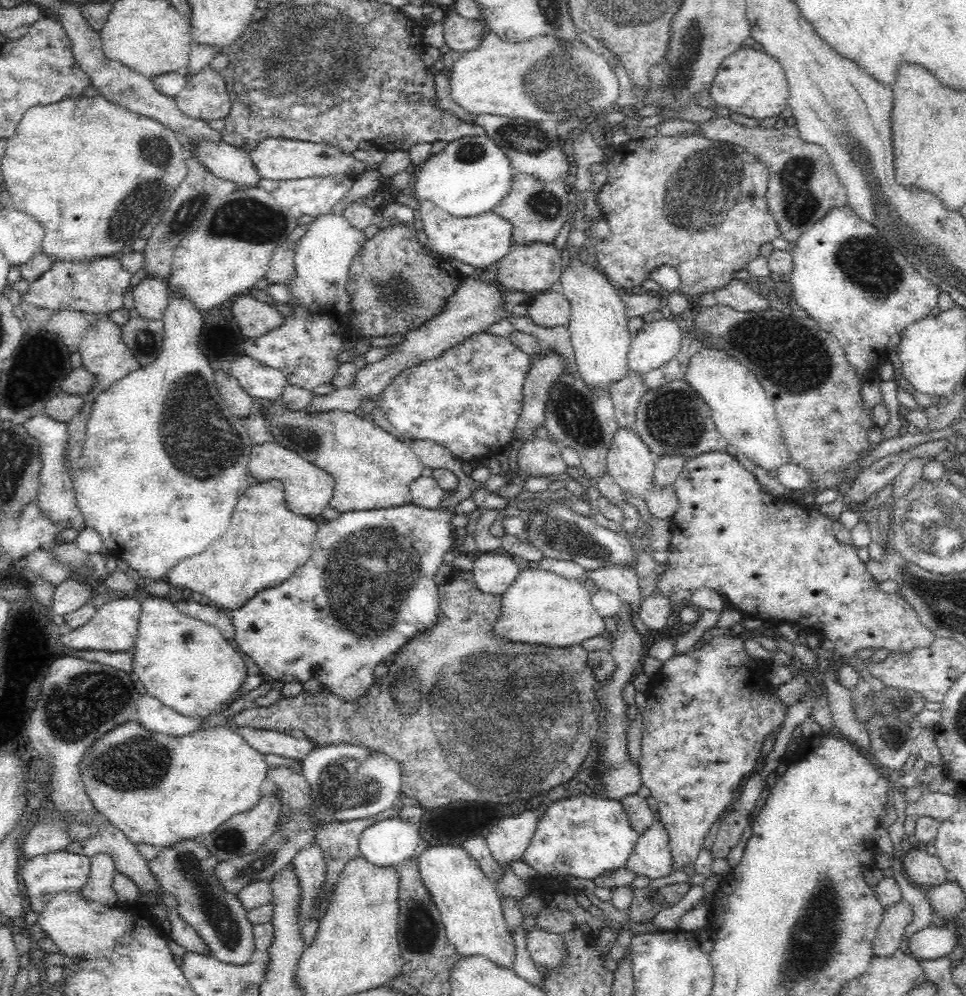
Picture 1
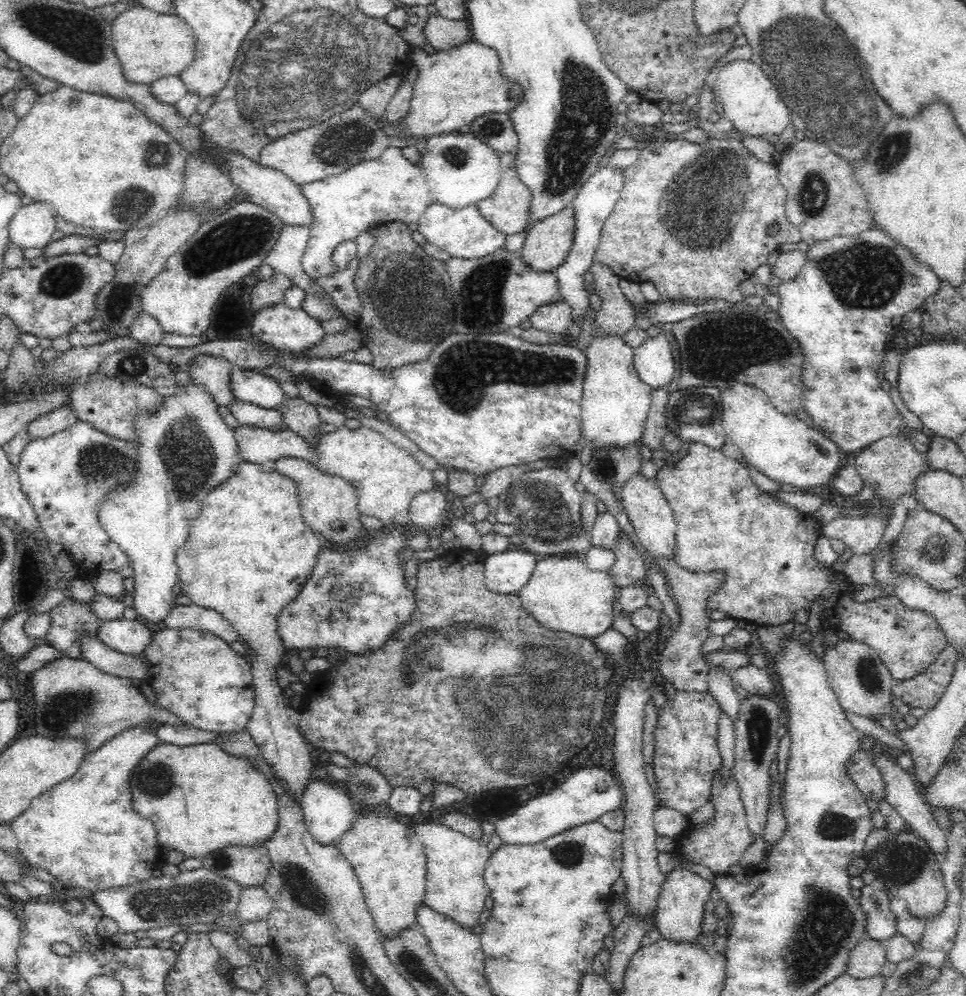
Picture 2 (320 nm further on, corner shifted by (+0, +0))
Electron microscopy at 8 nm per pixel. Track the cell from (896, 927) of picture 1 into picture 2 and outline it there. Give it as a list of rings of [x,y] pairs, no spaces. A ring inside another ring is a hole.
[[[863,938],[850,951],[845,973],[857,978],[876,976],[885,962],[884,943]]]

